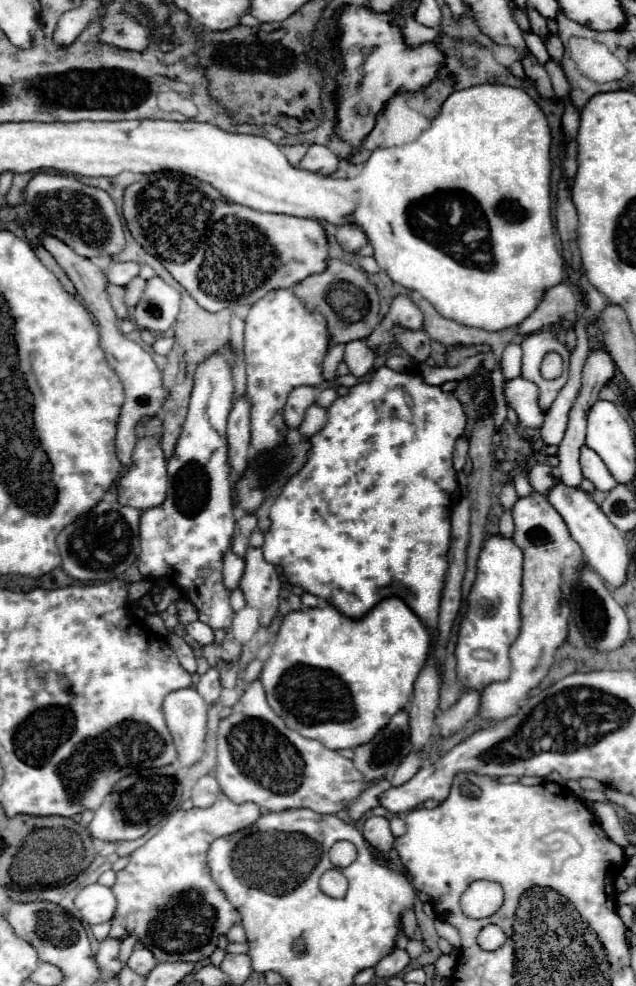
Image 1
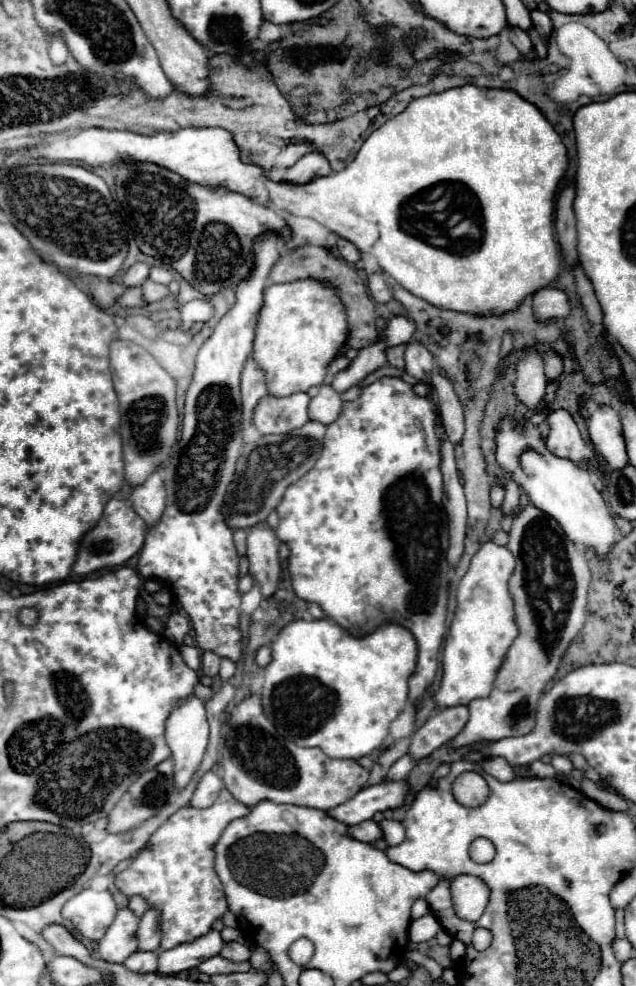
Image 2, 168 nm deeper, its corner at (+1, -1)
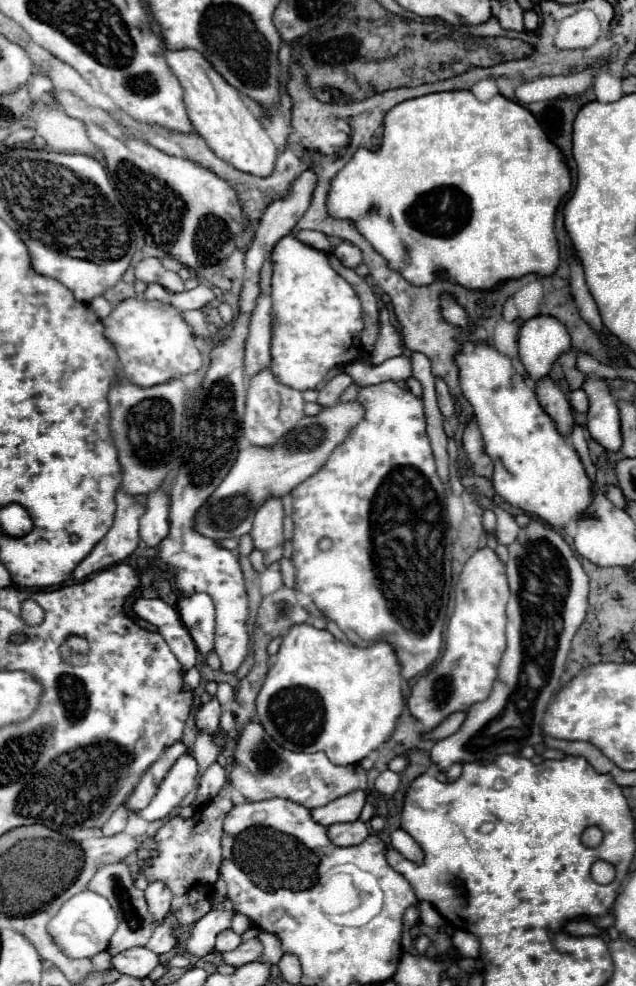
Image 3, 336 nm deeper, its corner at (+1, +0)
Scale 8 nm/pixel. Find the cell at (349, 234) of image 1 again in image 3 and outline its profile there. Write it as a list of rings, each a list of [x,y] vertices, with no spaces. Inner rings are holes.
[[[341,243],[335,251],[335,257],[345,265],[345,267],[351,267],[351,269],[355,269],[359,263],[361,263],[361,251],[359,251],[359,247],[355,247],[355,245],[351,245],[351,243]]]

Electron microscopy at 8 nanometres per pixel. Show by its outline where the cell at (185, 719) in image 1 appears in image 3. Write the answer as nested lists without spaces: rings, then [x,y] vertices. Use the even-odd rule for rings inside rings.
[[[191,755],[179,757],[177,763],[167,773],[167,777],[163,779],[163,783],[159,785],[157,795],[143,811],[137,811],[137,815],[147,821],[159,821],[169,817],[169,813],[173,813],[173,809],[193,789],[195,777],[197,777],[197,761]]]

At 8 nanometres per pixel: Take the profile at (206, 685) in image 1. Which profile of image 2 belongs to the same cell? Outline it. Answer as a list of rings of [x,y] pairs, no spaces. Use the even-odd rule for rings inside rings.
[[[205,652],[203,660],[201,660],[201,668],[203,668],[205,676],[215,678],[219,674],[219,656],[215,652]]]

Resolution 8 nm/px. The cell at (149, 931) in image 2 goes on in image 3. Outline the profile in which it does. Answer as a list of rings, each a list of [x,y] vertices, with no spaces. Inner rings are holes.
[[[159,881],[149,883],[149,887],[145,889],[145,899],[149,903],[149,911],[153,913],[153,917],[157,921],[161,921],[169,913],[171,891],[169,891],[169,887],[165,883],[159,883]]]

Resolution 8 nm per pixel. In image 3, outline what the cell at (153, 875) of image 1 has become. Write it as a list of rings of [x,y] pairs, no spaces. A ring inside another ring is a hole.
[[[217,795],[207,807],[197,811],[191,819],[183,817],[169,819],[155,835],[159,857],[141,863],[149,881],[161,879],[173,891],[171,909],[177,911],[179,927],[191,925],[211,909],[209,895],[213,893],[213,885],[219,877],[219,865],[221,865],[223,819],[231,807],[233,803],[227,795]]]

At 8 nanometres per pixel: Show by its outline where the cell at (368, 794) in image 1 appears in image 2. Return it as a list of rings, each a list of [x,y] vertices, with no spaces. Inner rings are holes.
[[[403,756],[403,758],[399,758],[393,766],[391,766],[391,770],[389,770],[389,774],[387,774],[387,780],[403,780],[403,778],[407,778],[407,774],[411,772],[411,768],[413,768],[413,760],[411,760],[411,756]]]

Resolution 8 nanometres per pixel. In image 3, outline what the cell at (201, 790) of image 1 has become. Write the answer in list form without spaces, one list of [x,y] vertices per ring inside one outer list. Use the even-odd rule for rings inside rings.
[[[213,763],[211,767],[207,767],[201,775],[201,781],[199,781],[199,791],[197,791],[195,805],[197,807],[207,805],[223,789],[225,781],[227,781],[227,773],[219,763]]]

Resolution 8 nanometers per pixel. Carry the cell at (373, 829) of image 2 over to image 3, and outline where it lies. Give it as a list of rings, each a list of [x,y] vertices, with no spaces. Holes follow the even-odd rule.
[[[355,821],[355,823],[335,823],[335,825],[327,827],[327,837],[337,847],[359,845],[359,843],[365,841],[367,835],[369,835],[369,829],[361,821]]]

